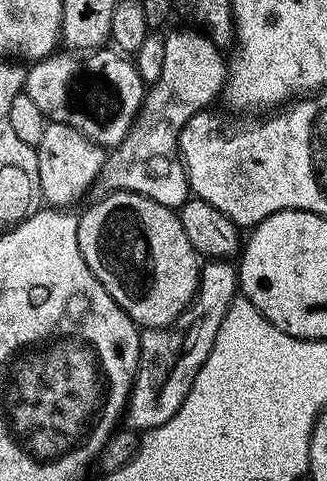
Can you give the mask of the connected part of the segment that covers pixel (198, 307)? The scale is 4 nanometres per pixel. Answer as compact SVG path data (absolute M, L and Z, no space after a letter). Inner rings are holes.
M210 259L201 266L194 301L165 329L142 329L138 370L130 388L124 421L135 431L149 431L168 423L190 394L192 383L214 346L220 323L239 292L238 270L229 260Z

